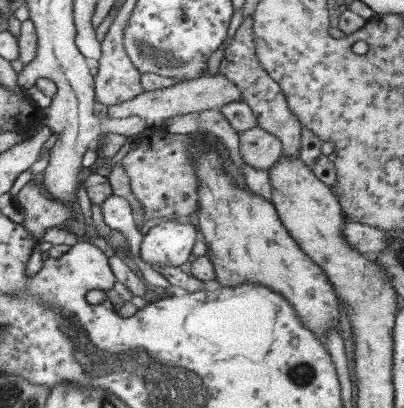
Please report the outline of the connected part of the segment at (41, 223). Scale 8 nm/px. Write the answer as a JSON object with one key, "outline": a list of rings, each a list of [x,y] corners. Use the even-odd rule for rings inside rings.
{"outline":[[[27,181],[13,196],[16,206],[23,212],[25,221],[20,225],[40,242],[45,228],[58,227],[71,219],[71,209],[61,201],[45,196],[45,189],[35,185],[34,181]]]}

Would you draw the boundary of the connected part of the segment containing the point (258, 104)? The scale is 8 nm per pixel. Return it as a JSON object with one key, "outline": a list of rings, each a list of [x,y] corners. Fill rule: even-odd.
{"outline":[[[250,17],[242,20],[238,26],[232,42],[223,51],[219,74],[228,78],[242,94],[242,101],[249,106],[253,114],[257,117],[257,124],[265,132],[272,134],[279,139],[282,146],[282,154],[285,159],[295,159],[299,152],[300,134],[302,133],[300,122],[291,114],[285,95],[280,86],[263,70],[257,60],[252,41],[252,20]]]}

